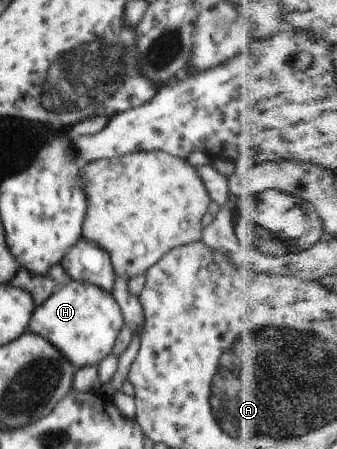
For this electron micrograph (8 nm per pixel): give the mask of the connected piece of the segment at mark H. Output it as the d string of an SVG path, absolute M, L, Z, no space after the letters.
M71 281L36 306L28 332L38 333L48 340L78 369L99 364L110 356L124 324L123 313L111 293L83 281Z

